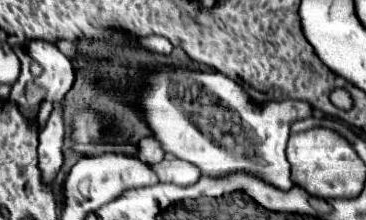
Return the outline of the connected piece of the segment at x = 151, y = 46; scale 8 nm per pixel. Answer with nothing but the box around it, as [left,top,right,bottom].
[138,35,172,55]

